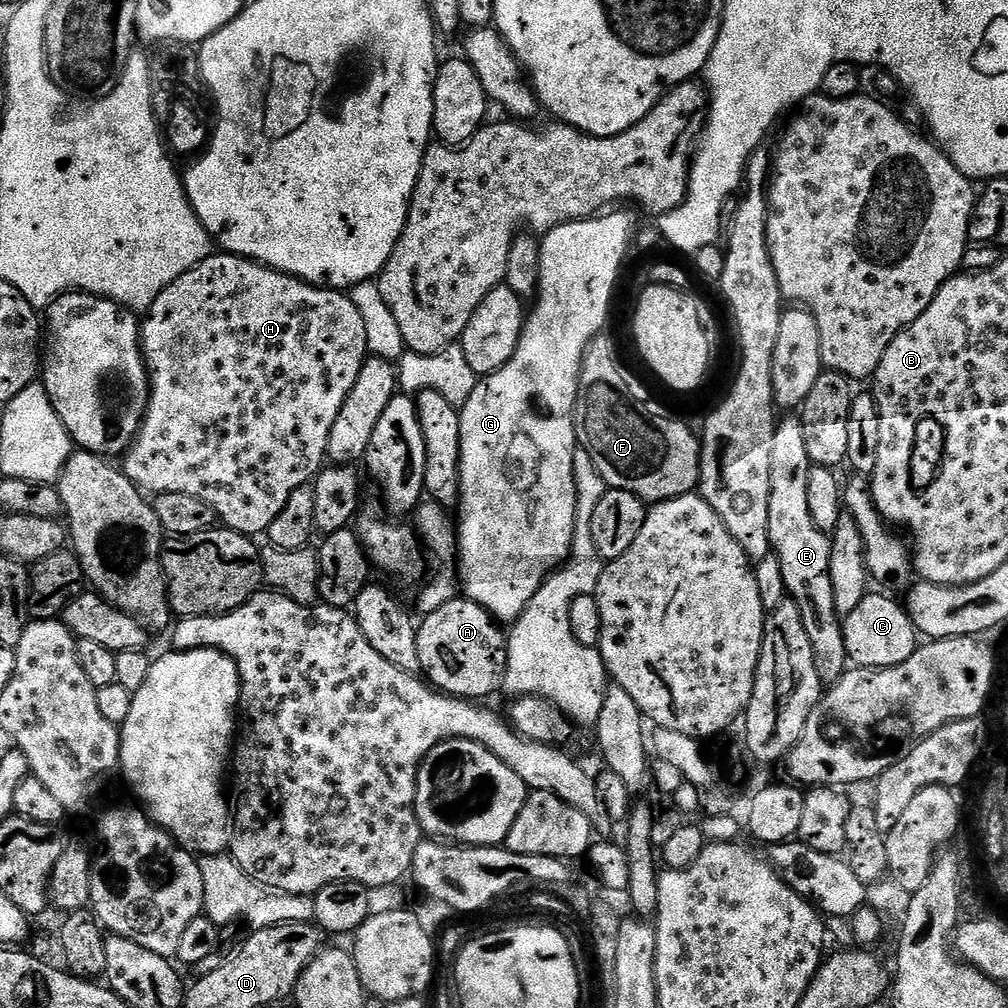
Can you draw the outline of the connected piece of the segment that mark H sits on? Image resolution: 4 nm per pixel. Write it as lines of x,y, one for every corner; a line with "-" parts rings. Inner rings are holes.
231,254
209,256
201,264
182,274
182,278
172,280
170,286
161,290
154,303
148,305
148,311
143,317
140,346
144,349
144,364
150,373
148,409
144,412
140,433
130,451
123,457
124,475
129,476
137,488
148,494
165,492
202,498
204,505
214,513
215,519
216,516
220,519
217,521
223,527
253,538
259,537
259,532
260,535
267,533
270,522
278,518
282,506
286,506
290,499
290,494
294,494
294,490
298,490
303,484
312,484
316,475
325,467
328,454
326,442
330,442
330,429
338,419
342,402
346,402
346,394
354,390
354,382
358,382
364,361
370,356
366,322
362,322
362,314
358,314
358,306
354,306
351,295
334,288
319,288
317,284
308,284
297,276
275,272
266,264

